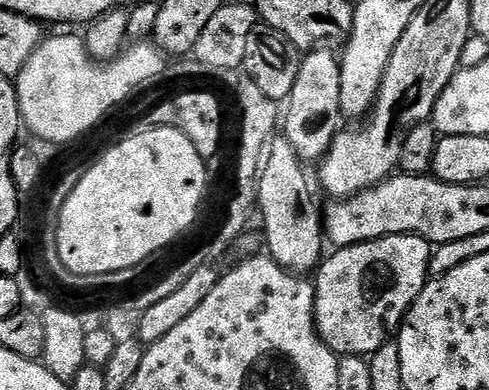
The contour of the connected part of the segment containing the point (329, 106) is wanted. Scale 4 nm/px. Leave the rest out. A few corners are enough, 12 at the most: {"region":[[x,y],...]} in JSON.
{"region":[[313,48],[282,114],[283,137],[319,163],[342,129],[337,55]]}

